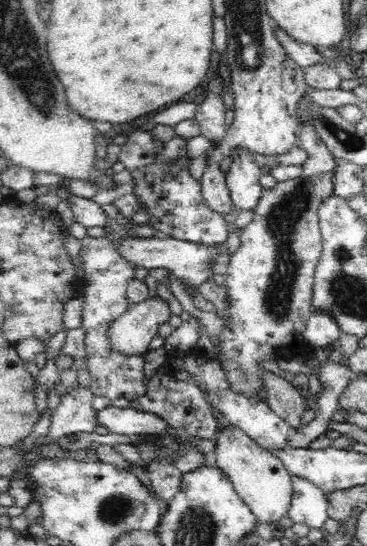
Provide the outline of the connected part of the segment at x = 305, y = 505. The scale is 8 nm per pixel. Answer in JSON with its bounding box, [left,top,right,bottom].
[287,476,328,528]

